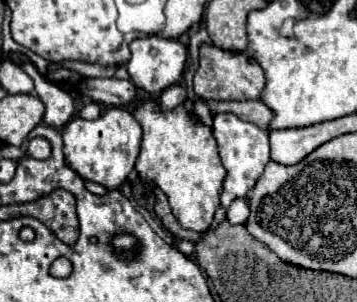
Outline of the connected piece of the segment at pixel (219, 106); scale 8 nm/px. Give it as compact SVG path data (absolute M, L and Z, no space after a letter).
M205 100L211 116L221 114L221 112L233 112L245 122L253 122L259 128L267 130L267 124L273 118L273 112L259 100Z

